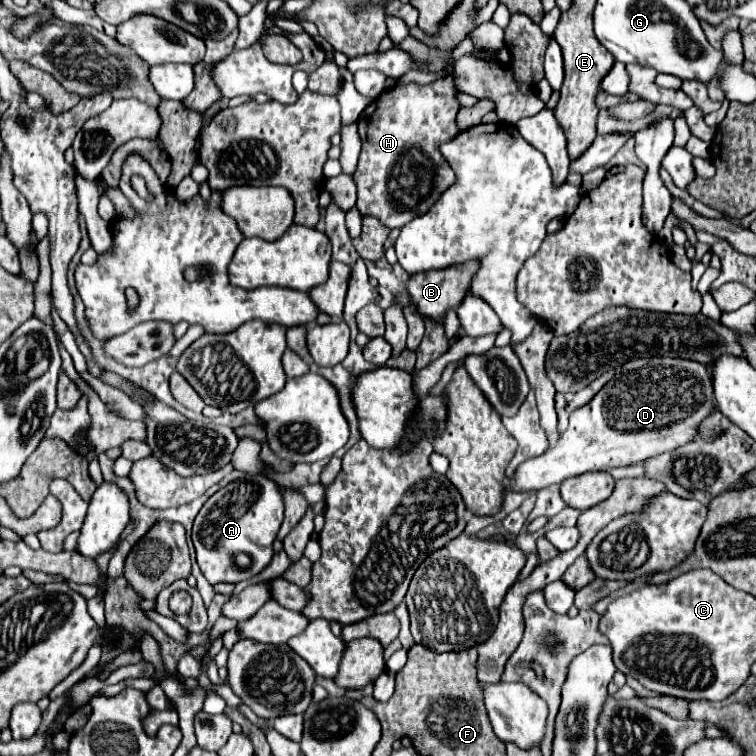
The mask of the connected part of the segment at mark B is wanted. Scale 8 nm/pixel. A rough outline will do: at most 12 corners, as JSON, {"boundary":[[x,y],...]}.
{"boundary":[[478,262],[412,274],[410,306],[442,322],[468,294]]}

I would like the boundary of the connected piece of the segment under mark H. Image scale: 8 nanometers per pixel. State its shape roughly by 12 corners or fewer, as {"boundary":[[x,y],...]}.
{"boundary":[[454,78],[394,86],[358,120],[358,210],[388,228],[456,182]]}

